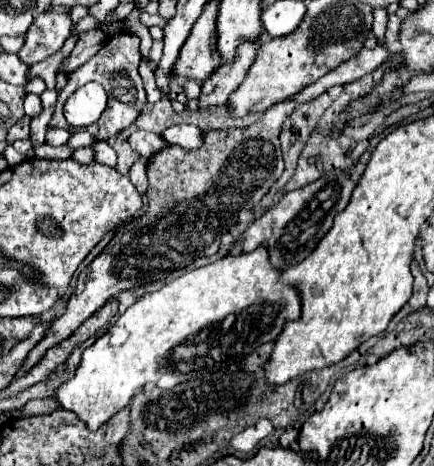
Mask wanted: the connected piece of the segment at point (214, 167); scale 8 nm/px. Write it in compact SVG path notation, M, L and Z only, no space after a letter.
M386 46L372 50L362 48L354 58L336 66L330 74L318 82L302 88L292 100L268 108L256 124L248 128L204 130L204 146L200 150L186 150L180 146L166 146L148 160L148 210L128 224L122 224L112 242L102 250L94 262L78 276L78 286L68 300L66 312L52 322L46 336L32 348L26 360L26 370L40 362L40 358L52 346L70 338L74 330L90 318L110 296L134 286L162 280L172 270L186 268L190 262L212 256L218 252L220 238L238 220L242 210L254 208L270 186L282 176L284 162L280 152L280 128L282 122L294 112L298 104L304 104L332 86L344 86L370 72L374 72L392 52Z

